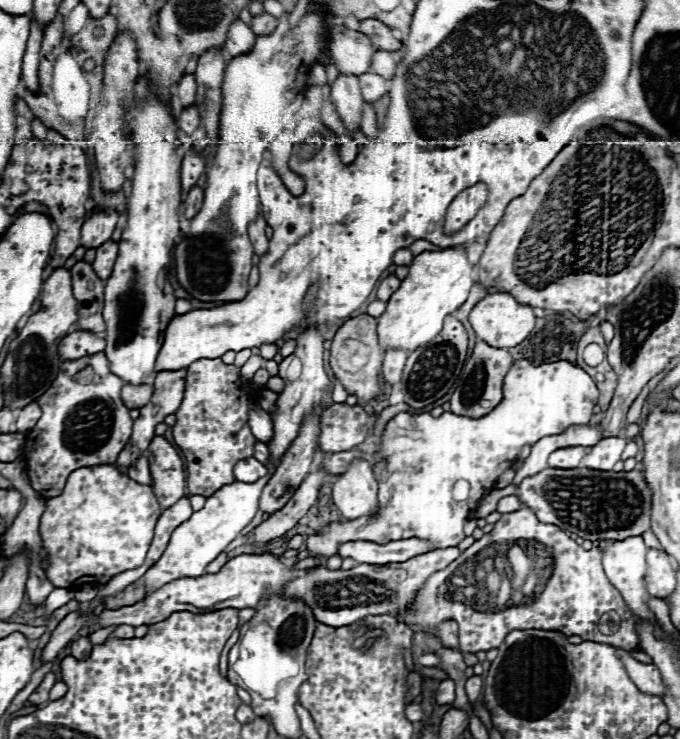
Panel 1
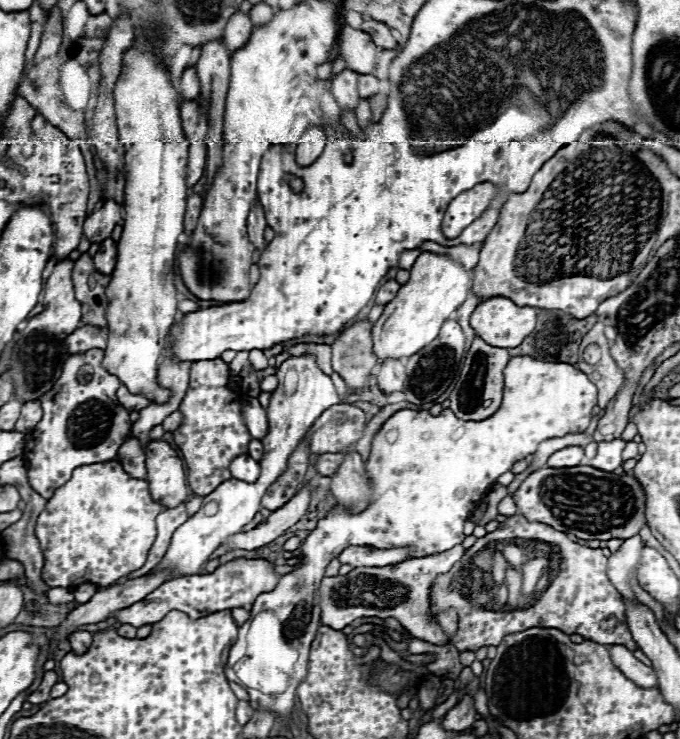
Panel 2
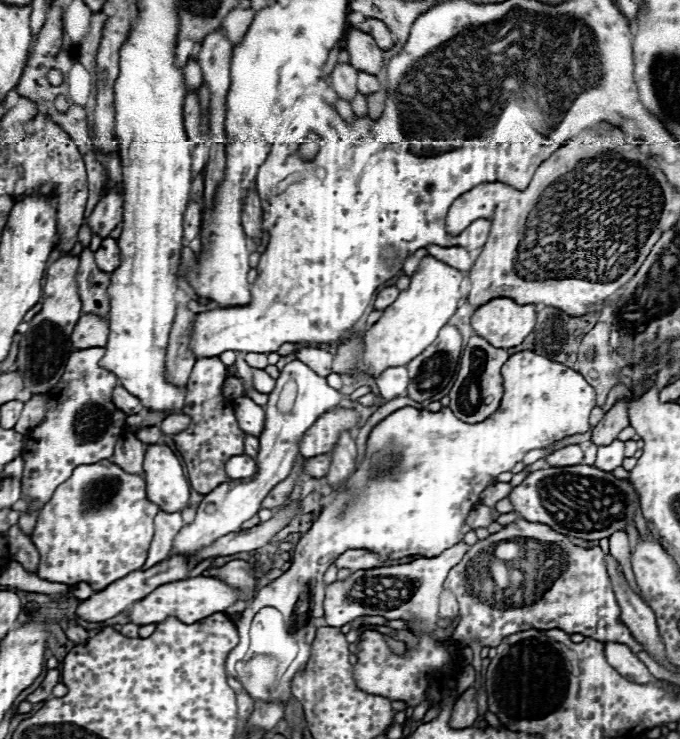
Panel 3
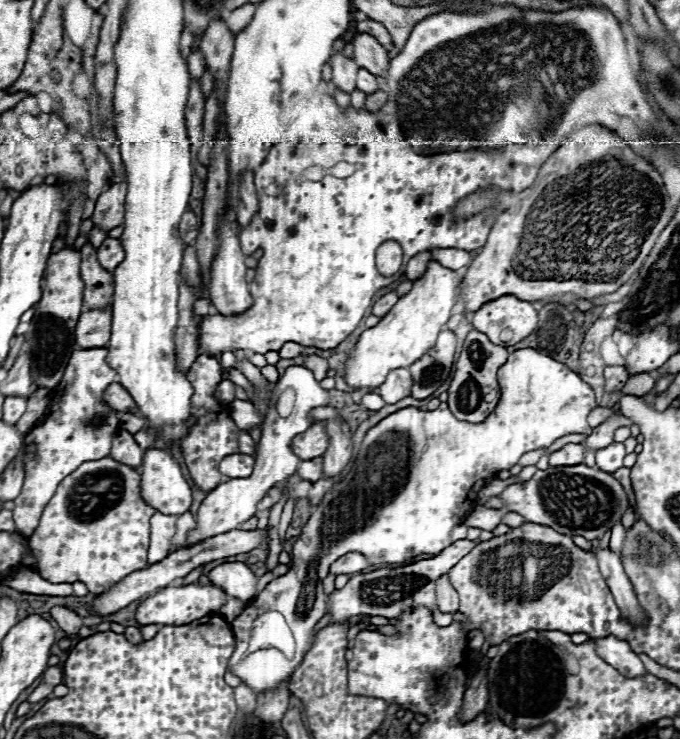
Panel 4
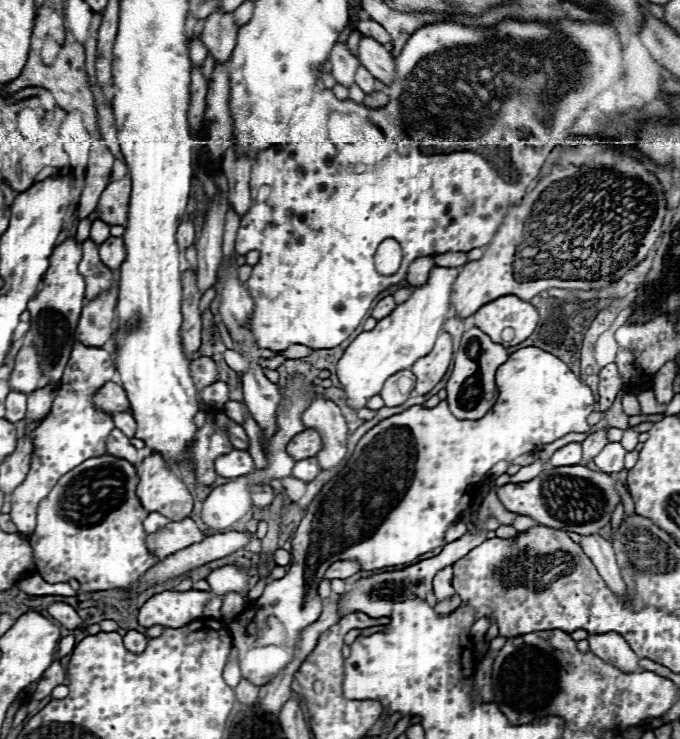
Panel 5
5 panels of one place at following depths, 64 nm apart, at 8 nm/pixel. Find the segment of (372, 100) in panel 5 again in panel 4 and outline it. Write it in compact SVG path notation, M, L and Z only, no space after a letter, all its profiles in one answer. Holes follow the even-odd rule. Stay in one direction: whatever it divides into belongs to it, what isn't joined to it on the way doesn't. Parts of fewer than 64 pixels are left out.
M378 90L378 92L366 96L366 104L364 104L364 108L366 108L368 112L378 112L378 110L386 104L386 100L388 100L388 96L386 96L384 92Z

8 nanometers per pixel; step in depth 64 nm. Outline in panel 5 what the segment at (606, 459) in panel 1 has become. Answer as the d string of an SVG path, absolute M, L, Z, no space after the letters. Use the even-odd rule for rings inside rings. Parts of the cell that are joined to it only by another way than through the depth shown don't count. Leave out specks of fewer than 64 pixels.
M612 442L612 444L606 444L606 448L594 458L596 466L602 470L602 472L620 472L624 468L624 454L626 450L622 448L620 442Z

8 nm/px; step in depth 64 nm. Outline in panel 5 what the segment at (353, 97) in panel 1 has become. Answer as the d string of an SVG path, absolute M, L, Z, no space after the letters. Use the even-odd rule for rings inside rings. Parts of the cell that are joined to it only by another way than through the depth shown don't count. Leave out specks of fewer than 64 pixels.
M336 42L328 60L332 64L332 76L336 78L336 82L342 86L352 86L354 74L356 74L356 68L360 66L360 62L356 56L352 56L348 46L342 42Z

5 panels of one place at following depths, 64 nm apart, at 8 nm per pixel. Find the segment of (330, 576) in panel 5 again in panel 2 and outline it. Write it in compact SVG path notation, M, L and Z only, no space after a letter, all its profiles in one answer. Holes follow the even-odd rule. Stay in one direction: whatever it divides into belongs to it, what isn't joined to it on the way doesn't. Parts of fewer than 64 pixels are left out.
M350 546L338 556L340 564L350 564L352 568L358 568L358 566L382 568L382 566L398 564L398 562L402 562L406 558L410 558L410 550L408 548L376 550L372 546Z

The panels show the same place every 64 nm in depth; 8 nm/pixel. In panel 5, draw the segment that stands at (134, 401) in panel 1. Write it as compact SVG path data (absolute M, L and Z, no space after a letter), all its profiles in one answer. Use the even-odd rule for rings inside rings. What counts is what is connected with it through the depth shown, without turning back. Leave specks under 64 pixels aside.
M106 382L106 386L102 386L94 394L92 402L94 402L94 406L98 406L98 410L106 410L108 414L130 410L130 402L126 398L124 388L118 386L118 384L114 384L114 382Z

